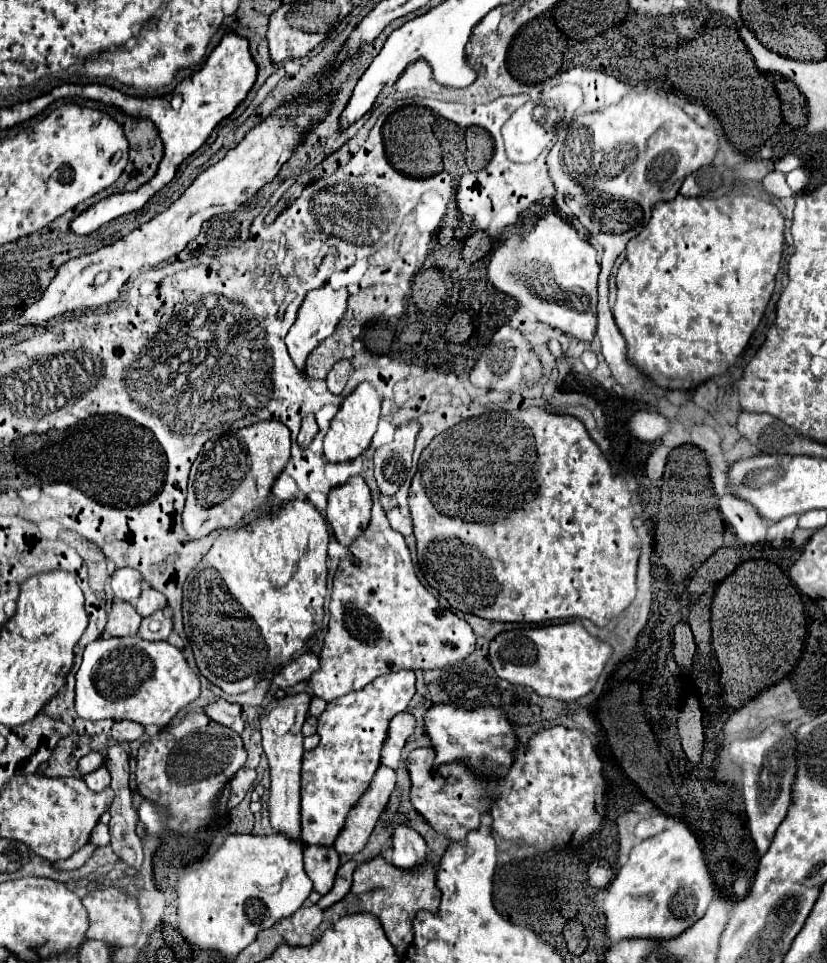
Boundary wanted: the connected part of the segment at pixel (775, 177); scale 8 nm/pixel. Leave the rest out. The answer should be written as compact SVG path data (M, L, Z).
M771 171L769 175L765 175L763 187L765 187L765 191L773 193L773 195L779 197L779 199L793 195L793 191L791 191L791 189L787 187L787 183L785 183L785 173L781 173L781 171Z

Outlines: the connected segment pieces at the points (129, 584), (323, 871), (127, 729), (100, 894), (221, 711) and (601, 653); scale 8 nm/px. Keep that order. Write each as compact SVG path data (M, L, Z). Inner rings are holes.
M123 567L123 569L117 569L111 577L111 589L113 589L113 595L123 599L123 601L129 601L129 603L135 603L139 593L141 593L141 573L137 569L131 569L131 567Z
M305 847L303 853L305 871L313 881L319 895L325 895L333 887L333 879L339 867L339 853L333 847Z
M115 721L113 729L111 729L111 737L117 743L129 743L139 739L145 733L143 725L139 723L131 723L131 721Z
M103 887L81 897L81 903L87 909L87 919L89 919L89 929L85 939L105 941L115 947L129 947L137 943L137 937L141 933L141 911L135 895L125 893L119 887Z
M219 699L207 707L203 707L203 713L217 721L219 725L225 725L225 727L231 727L233 731L241 733L243 731L243 719L241 719L241 707L239 705L233 705L225 699Z
M569 621L563 625L503 631L489 643L487 659L495 673L509 683L527 685L543 697L575 701L595 687L611 653L611 645L591 637L579 621Z

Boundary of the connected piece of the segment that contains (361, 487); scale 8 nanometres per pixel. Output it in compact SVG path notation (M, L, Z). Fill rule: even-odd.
M361 475L331 489L331 495L327 495L325 519L343 545L349 545L363 533L371 519L371 489Z

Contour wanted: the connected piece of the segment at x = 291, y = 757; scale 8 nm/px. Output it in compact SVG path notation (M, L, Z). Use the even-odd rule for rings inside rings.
M307 693L289 695L283 699L275 699L263 707L259 715L259 729L263 735L263 749L269 759L271 769L271 793L269 793L269 815L271 825L277 833L285 833L291 839L299 839L301 821L299 821L299 807L301 807L301 757L303 757L303 721L309 711L311 697Z

